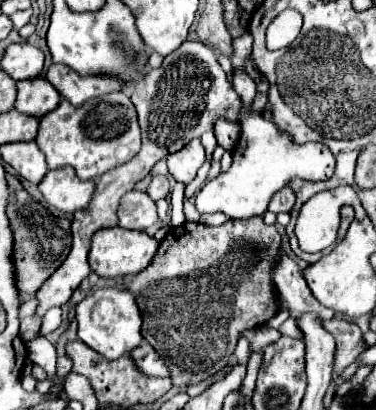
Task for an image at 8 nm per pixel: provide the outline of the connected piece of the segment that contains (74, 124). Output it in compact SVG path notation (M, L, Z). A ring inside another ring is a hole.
M108 93L86 101L82 107L70 105L66 99L40 119L36 145L46 155L48 169L70 165L80 179L92 179L130 161L140 151L140 127L134 103L128 93Z

